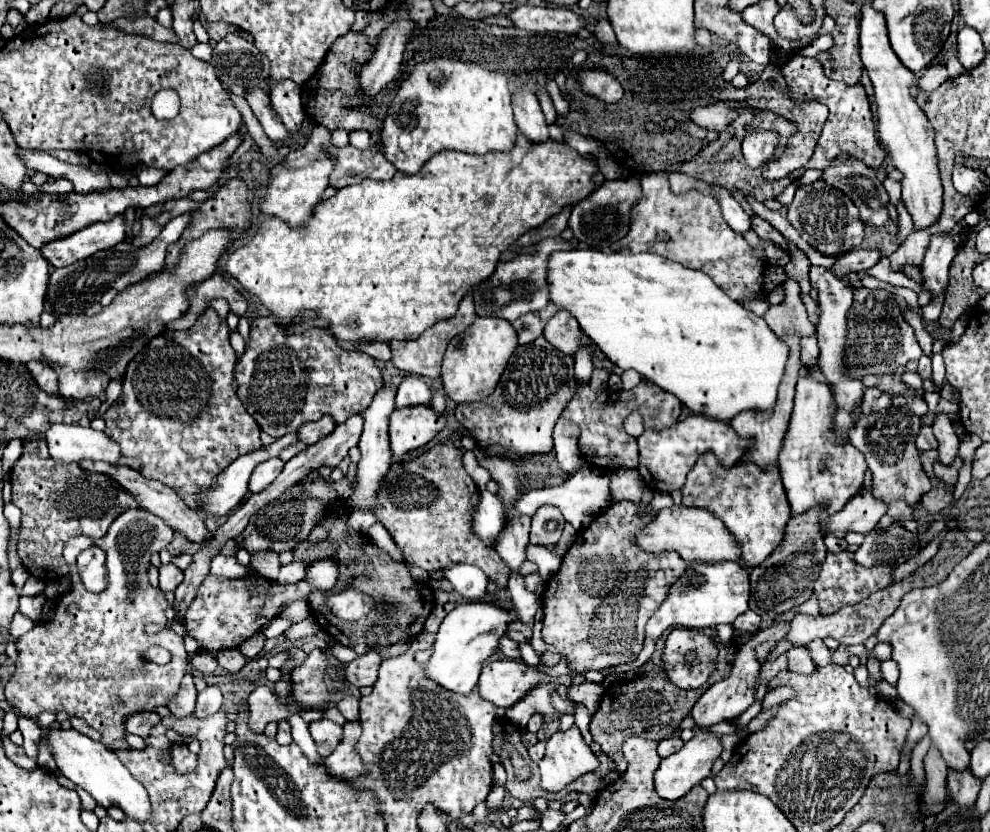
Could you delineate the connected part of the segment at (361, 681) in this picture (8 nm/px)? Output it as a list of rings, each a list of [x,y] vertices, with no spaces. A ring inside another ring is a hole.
[[[398,642],[385,651],[371,650],[364,656],[358,656],[354,662],[346,664],[346,680],[358,688],[360,686],[374,686],[374,682],[378,680],[378,668],[380,668],[382,660],[400,656],[406,650],[408,650],[408,642]]]

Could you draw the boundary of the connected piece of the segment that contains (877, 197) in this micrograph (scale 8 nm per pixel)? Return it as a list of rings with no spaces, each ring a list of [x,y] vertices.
[[[854,156],[844,162],[832,160],[830,166],[822,170],[822,180],[852,198],[852,202],[860,208],[862,222],[876,228],[888,224],[888,192],[876,178],[874,168],[868,168]]]

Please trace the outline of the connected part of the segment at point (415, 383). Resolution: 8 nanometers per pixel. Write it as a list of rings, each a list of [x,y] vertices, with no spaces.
[[[406,376],[398,386],[396,406],[404,408],[404,406],[418,406],[418,404],[430,404],[430,388],[420,378]]]

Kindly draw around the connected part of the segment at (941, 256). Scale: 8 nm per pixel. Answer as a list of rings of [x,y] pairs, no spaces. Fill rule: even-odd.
[[[932,236],[928,252],[920,266],[922,288],[930,292],[932,300],[938,294],[942,294],[948,286],[948,268],[954,254],[956,254],[956,246],[952,242],[952,236]]]

